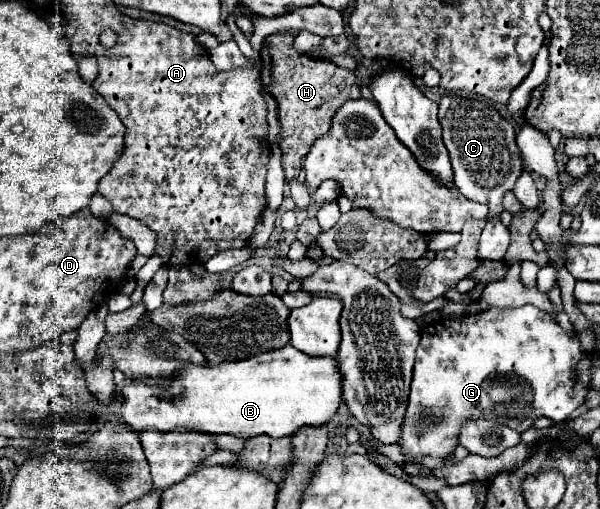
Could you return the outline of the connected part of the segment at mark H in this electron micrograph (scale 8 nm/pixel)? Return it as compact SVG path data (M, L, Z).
M275 33L265 39L261 49L263 69L261 83L269 95L275 97L279 109L279 125L281 125L281 149L283 149L283 171L285 181L289 183L299 175L301 159L307 155L313 141L325 135L331 127L331 119L345 101L361 97L359 83L353 71L343 69L331 61L309 59L303 53L293 51L293 37L297 33Z

